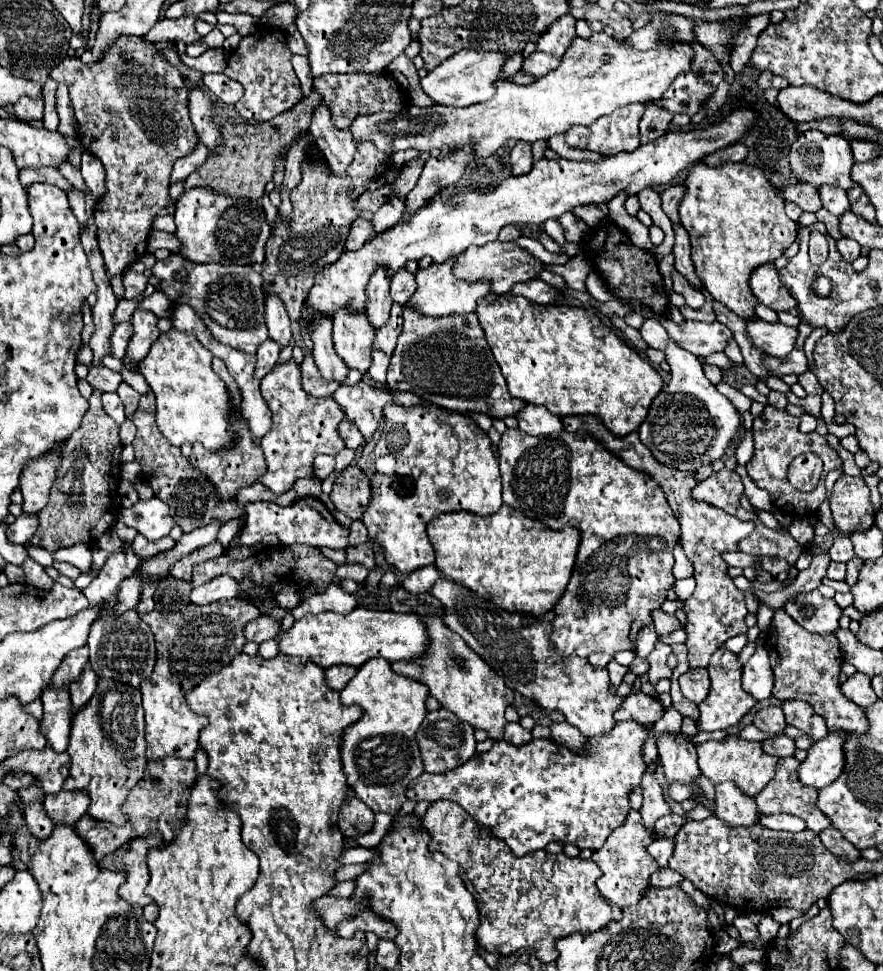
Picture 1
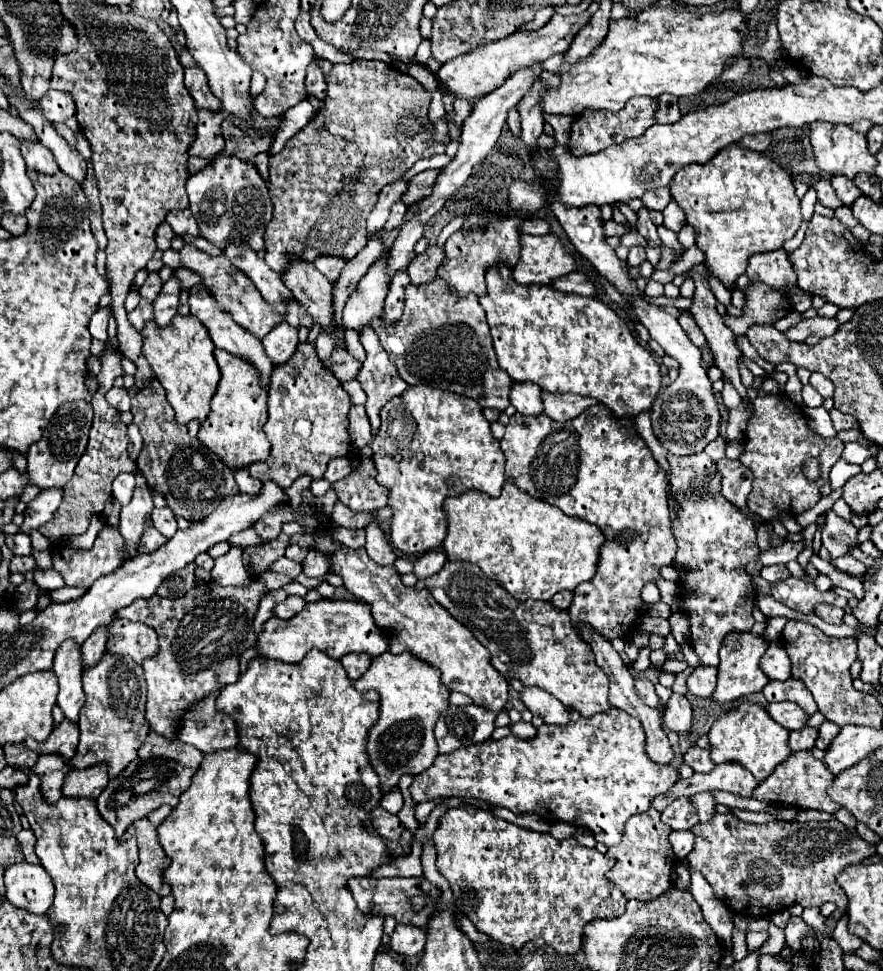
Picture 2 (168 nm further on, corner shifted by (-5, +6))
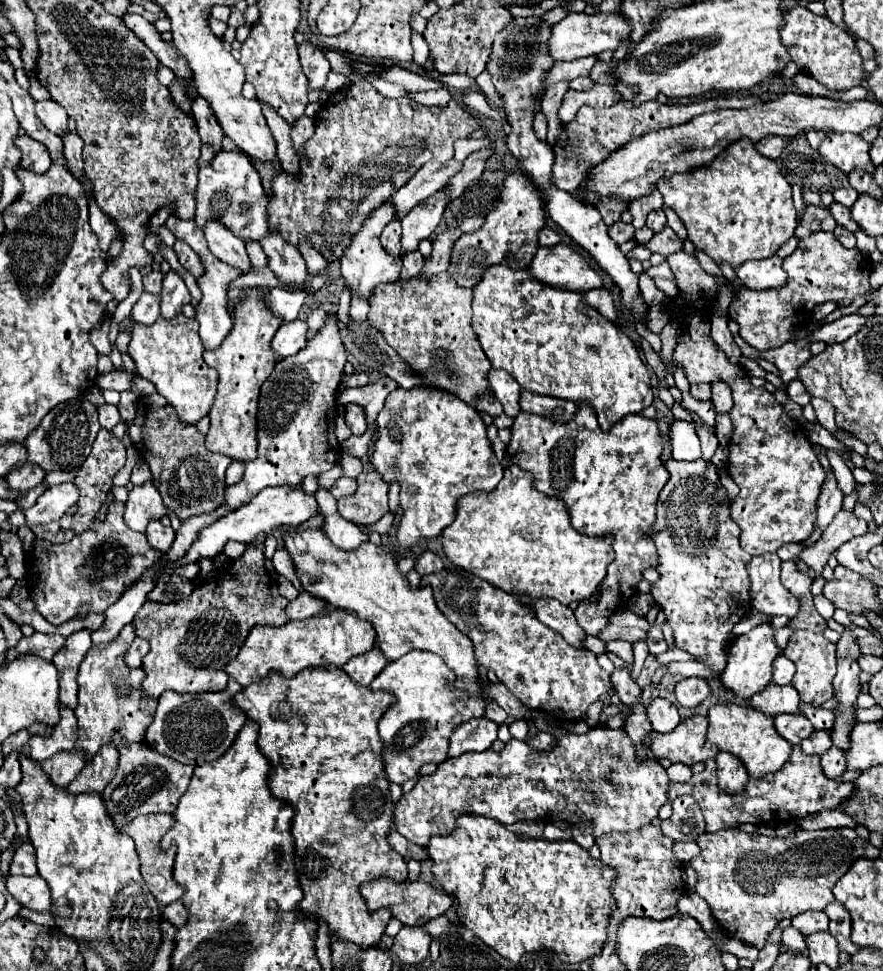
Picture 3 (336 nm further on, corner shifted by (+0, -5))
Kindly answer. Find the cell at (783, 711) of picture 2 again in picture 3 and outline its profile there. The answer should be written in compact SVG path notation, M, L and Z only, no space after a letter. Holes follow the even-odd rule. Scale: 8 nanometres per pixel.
M785 713L785 715L777 715L773 717L775 721L775 729L777 733L787 739L789 743L801 743L803 739L807 739L815 729L809 723L809 719L805 715L793 715L793 713Z

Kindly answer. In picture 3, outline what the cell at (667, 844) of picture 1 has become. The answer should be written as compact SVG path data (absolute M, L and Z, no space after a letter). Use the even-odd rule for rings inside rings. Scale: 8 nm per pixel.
M689 841L689 843L675 843L673 845L673 853L681 863L689 863L697 853L699 853L699 845Z

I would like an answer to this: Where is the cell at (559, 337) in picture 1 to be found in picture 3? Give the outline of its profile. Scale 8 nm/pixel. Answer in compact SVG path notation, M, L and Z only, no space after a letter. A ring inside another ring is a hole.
M507 261L491 265L477 287L473 287L473 329L493 369L507 371L523 389L537 395L591 405L597 413L599 427L605 431L619 419L631 413L641 413L653 403L649 371L633 341L613 321L589 307L581 293L545 289L545 285L531 281L525 269L509 269Z

